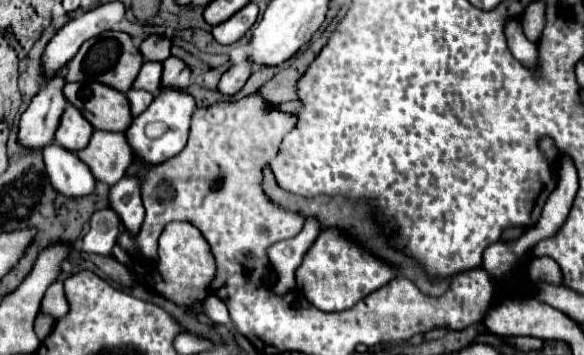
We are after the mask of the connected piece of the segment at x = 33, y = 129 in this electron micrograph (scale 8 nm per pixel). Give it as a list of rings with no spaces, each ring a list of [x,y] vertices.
[[[55,74],[33,96],[33,100],[31,100],[29,108],[23,112],[21,124],[19,124],[19,140],[23,146],[43,148],[53,140],[61,114],[63,114],[65,106],[69,104],[63,94],[65,84],[67,84],[65,76]]]

